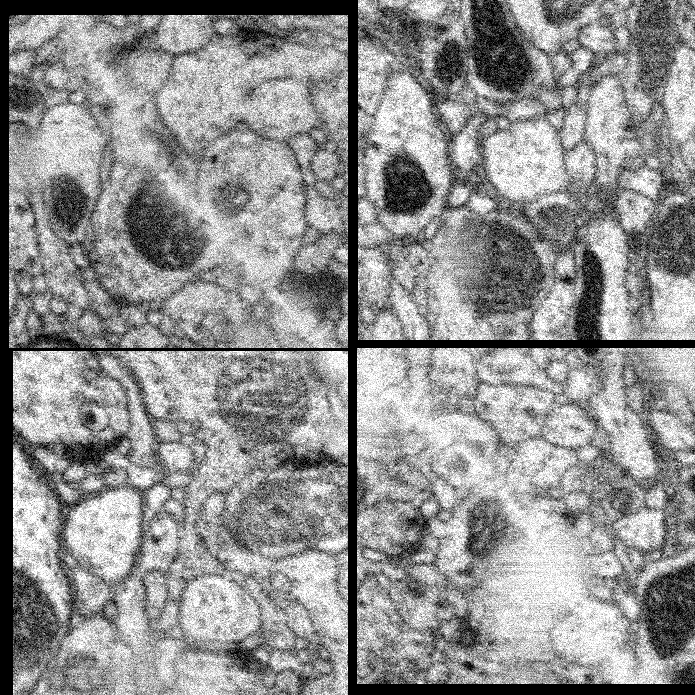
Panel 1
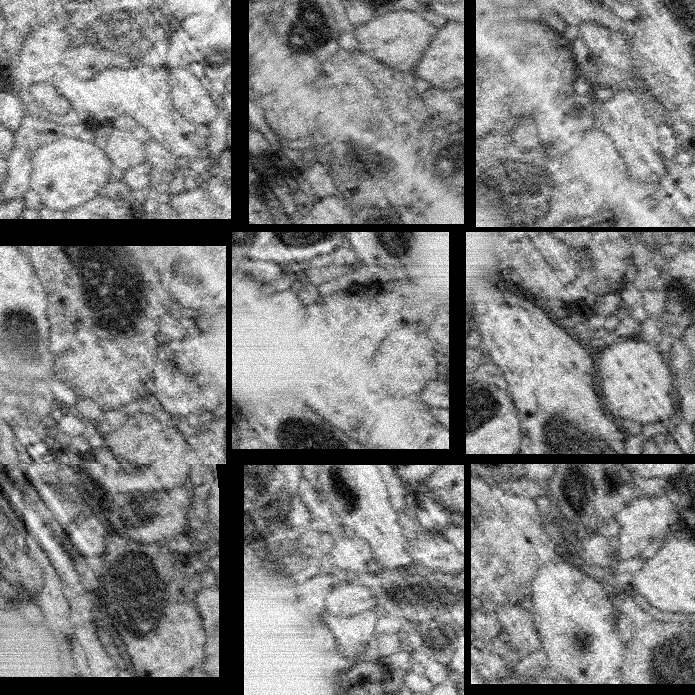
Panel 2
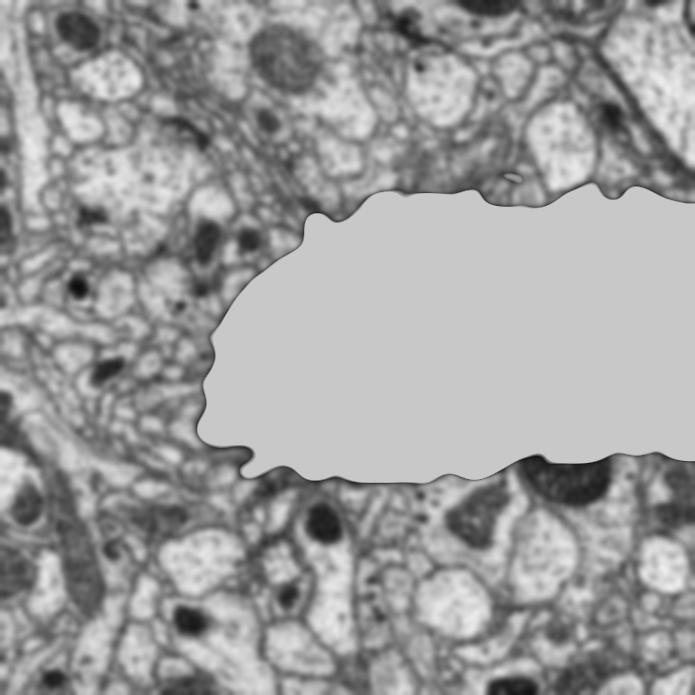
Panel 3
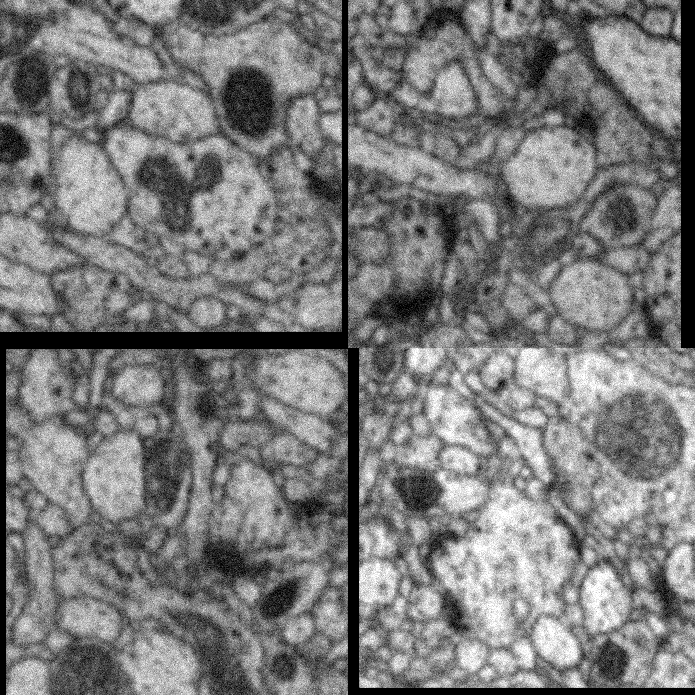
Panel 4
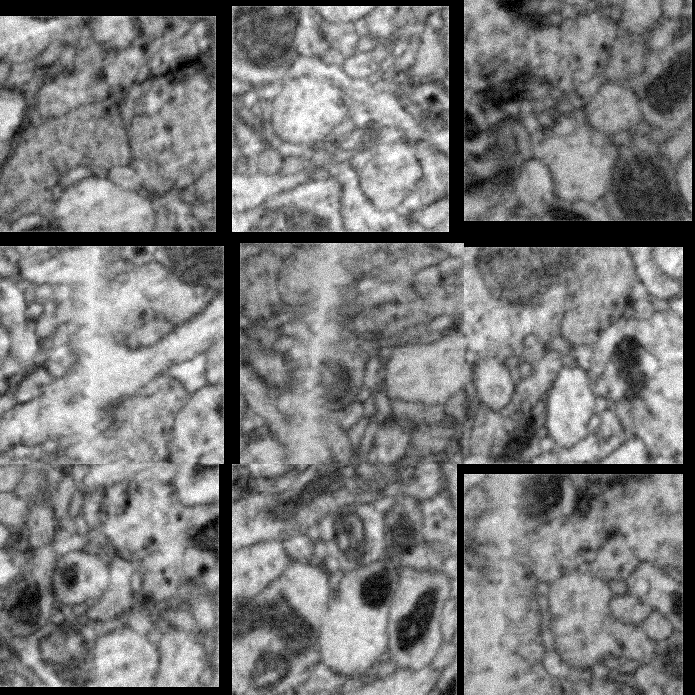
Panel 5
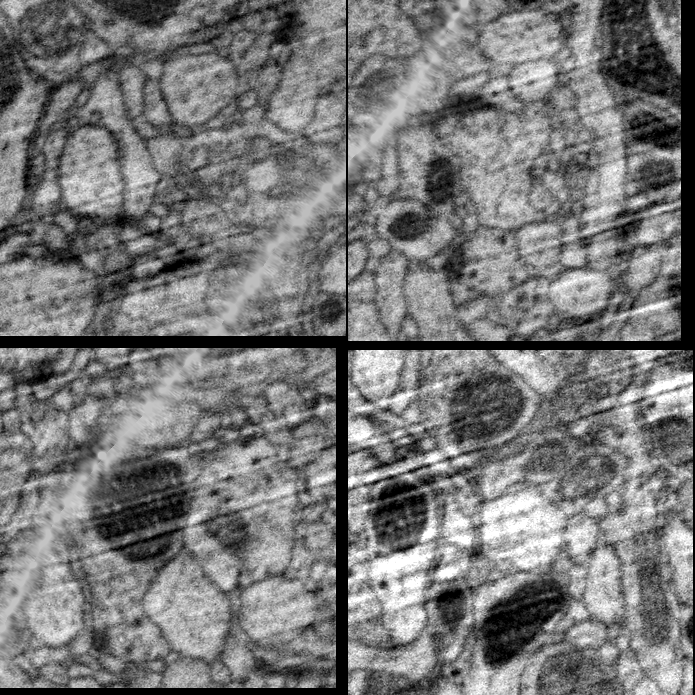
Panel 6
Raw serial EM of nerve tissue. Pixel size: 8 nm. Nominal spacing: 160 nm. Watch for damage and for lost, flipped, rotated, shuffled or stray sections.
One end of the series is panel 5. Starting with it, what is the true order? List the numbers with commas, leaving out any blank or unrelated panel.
5, 4, 3, 6, 1, 2

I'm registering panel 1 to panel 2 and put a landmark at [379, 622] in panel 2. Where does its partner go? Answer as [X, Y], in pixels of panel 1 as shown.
[574, 465]

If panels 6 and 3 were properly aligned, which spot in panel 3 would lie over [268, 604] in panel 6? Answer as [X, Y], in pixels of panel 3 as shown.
[458, 585]

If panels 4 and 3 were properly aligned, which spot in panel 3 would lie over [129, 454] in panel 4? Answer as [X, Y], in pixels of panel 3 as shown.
[215, 556]

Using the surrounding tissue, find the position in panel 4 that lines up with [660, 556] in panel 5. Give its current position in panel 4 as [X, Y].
[278, 565]

